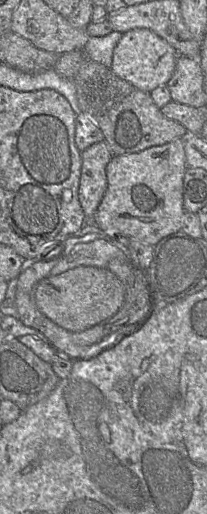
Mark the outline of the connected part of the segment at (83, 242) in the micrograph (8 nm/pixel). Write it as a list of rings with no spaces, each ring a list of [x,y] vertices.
[[[89,232],[84,236],[69,236],[62,241],[62,250],[57,258],[47,258],[54,265],[50,274],[59,275],[77,266],[107,268],[109,261],[119,253],[128,253],[125,239],[110,237],[103,232]]]

